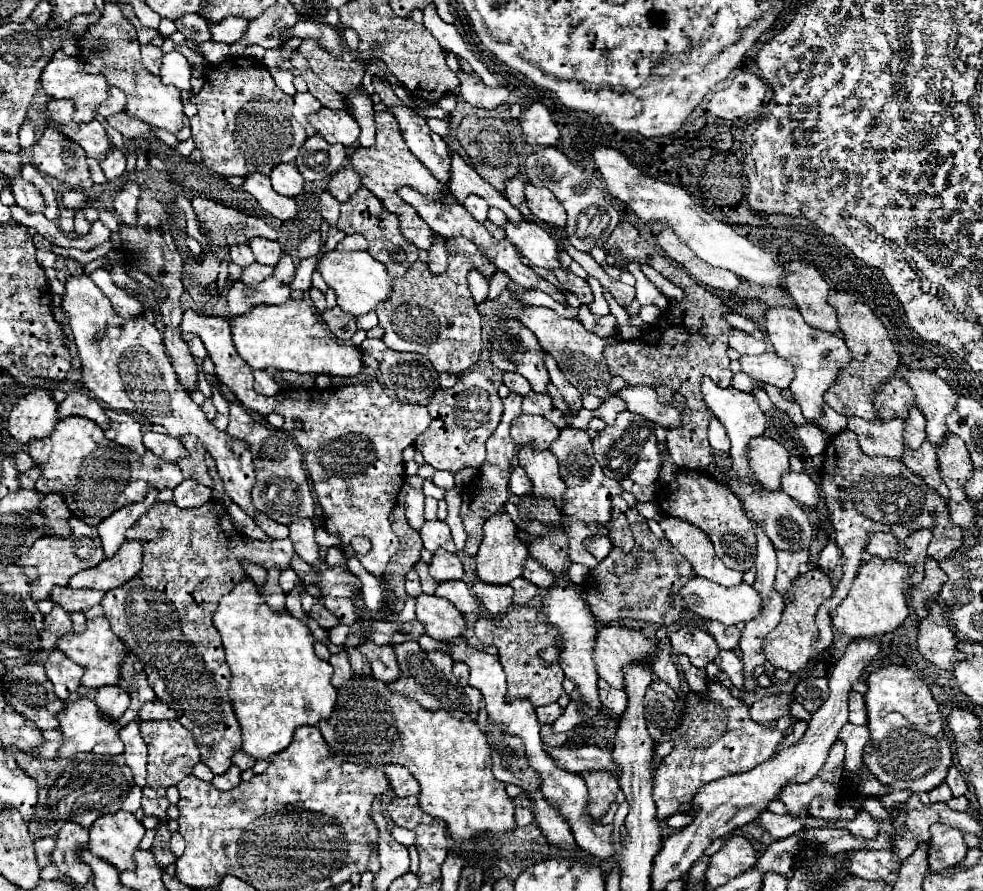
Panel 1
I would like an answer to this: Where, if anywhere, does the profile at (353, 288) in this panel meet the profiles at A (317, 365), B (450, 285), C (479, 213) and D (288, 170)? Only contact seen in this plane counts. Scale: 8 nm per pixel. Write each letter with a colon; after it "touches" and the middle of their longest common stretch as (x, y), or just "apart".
A: apart
B: touches (388, 297)
C: apart
D: apart

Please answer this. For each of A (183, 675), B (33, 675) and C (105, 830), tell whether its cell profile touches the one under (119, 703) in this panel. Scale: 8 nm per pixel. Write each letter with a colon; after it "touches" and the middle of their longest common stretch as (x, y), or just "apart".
A: apart
B: apart
C: apart

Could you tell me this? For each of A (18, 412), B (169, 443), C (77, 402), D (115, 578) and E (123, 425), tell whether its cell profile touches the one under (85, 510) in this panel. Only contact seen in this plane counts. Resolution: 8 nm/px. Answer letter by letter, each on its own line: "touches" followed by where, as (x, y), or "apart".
A: touches (46, 435)
B: touches (167, 460)
C: touches (87, 419)
D: apart
E: touches (113, 441)

